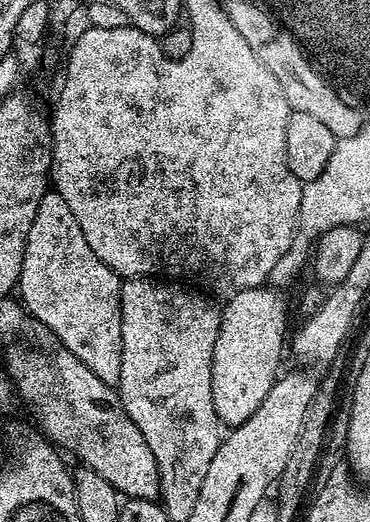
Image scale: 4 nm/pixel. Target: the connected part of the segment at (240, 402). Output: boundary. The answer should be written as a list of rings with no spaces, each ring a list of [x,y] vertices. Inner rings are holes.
[[[265,285],[239,291],[223,304],[220,312],[220,328],[218,329],[218,341],[214,341],[214,361],[212,362],[212,396],[214,397],[214,409],[218,413],[221,424],[229,428],[237,427],[244,423],[262,405],[266,393],[276,383],[281,374],[280,358],[286,351],[286,339],[284,343],[284,314],[288,307],[279,290]]]

